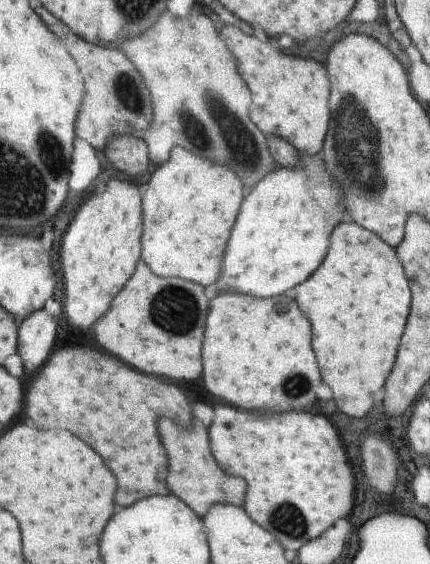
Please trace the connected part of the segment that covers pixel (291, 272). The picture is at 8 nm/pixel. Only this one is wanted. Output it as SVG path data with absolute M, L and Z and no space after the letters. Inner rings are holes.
M299 154L298 165L284 167L277 164L276 169L267 172L247 191L231 229L220 279L210 291L235 291L263 298L278 297L291 294L294 286L305 282L321 266L329 250L331 233L341 223L343 212L346 211L344 194L325 165L317 164L313 155Z

